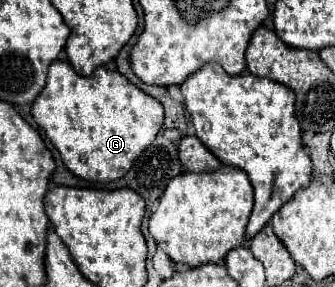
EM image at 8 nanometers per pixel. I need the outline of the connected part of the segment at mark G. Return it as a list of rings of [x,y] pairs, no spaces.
[[[53,61],[49,65],[47,83],[39,93],[39,97],[33,101],[31,115],[37,127],[41,127],[43,133],[49,137],[49,141],[57,147],[65,167],[71,173],[87,181],[105,183],[123,177],[131,169],[133,161],[141,155],[141,151],[153,143],[163,123],[163,105],[157,99],[143,93],[133,83],[129,83],[119,71],[97,67],[93,75],[83,77],[77,75],[67,61]]]

